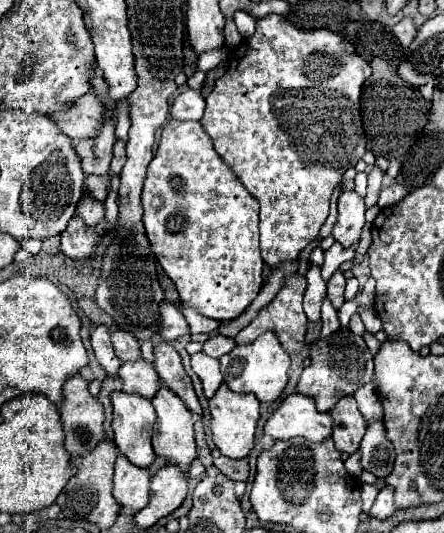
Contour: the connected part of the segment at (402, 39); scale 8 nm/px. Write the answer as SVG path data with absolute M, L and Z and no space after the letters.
M405 17L399 23L395 23L393 25L393 35L399 39L399 43L403 47L409 47L409 43L413 41L413 37L417 35L417 29L413 25L413 19L411 17Z

